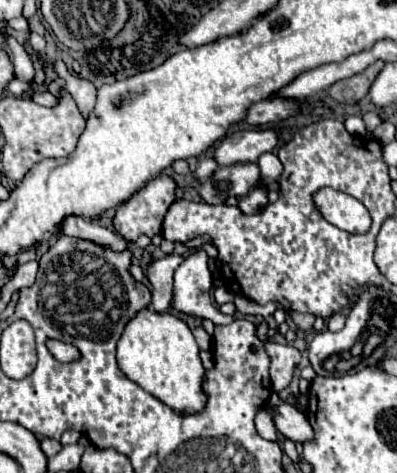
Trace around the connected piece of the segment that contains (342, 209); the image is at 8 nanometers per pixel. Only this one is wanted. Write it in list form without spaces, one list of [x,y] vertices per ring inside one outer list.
[[[324,188],[314,194],[314,202],[320,214],[340,230],[346,230],[350,234],[366,234],[370,230],[372,218],[368,210],[350,194]]]

